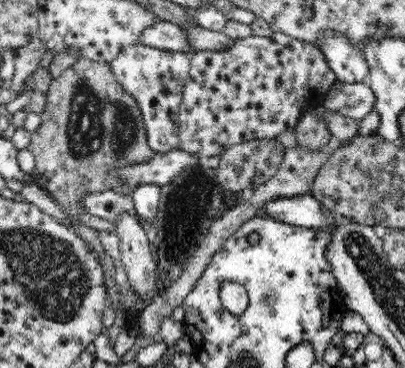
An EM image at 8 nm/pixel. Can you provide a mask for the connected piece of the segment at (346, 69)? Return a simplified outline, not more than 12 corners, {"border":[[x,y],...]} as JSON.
{"border":[[326,32],[316,45],[337,81],[361,83],[370,67],[363,50]]}

